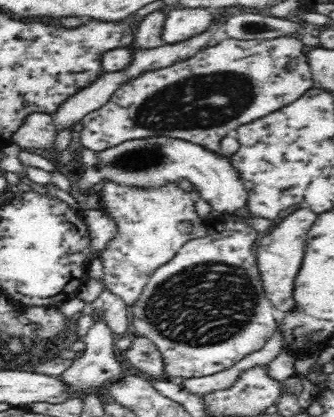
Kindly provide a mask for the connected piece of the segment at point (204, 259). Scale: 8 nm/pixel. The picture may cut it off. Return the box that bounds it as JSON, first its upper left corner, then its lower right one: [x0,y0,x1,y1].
[127,216,277,379]

